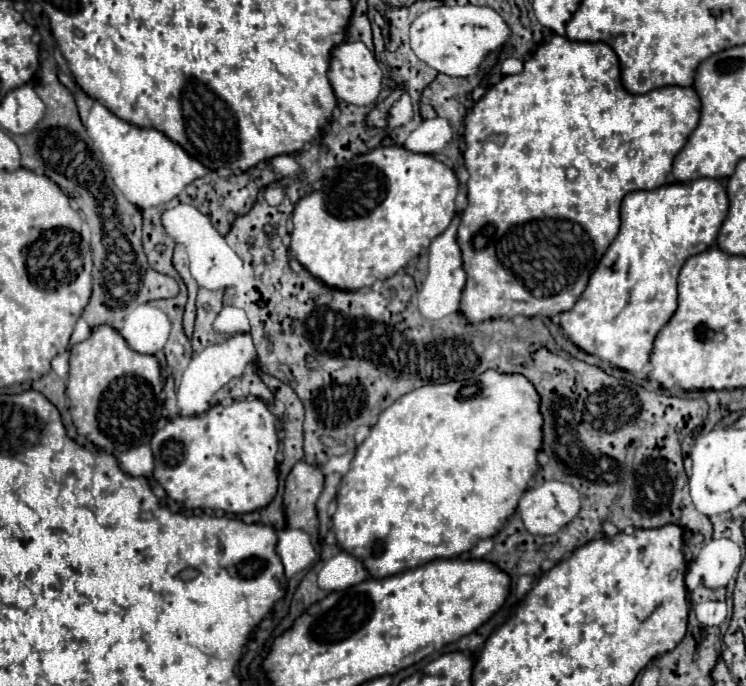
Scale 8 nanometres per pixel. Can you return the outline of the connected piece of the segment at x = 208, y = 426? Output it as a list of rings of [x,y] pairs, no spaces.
[[[234,400],[230,406],[216,404],[202,416],[176,416],[156,432],[150,440],[154,452],[154,480],[164,488],[168,498],[180,502],[184,510],[222,510],[228,514],[246,514],[256,512],[274,498],[278,488],[276,476],[276,452],[278,452],[278,434],[276,434],[276,416],[268,410],[266,402],[254,400]]]

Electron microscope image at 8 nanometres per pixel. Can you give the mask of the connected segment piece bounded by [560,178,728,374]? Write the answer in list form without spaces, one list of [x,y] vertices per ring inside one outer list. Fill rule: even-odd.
[[[712,178],[664,184],[656,190],[636,190],[626,194],[620,208],[620,232],[590,274],[580,300],[572,306],[572,310],[560,314],[562,332],[588,354],[594,354],[630,374],[638,374],[648,364],[654,336],[676,312],[676,278],[682,264],[696,252],[704,252],[716,240],[716,232],[720,230],[726,212],[728,196],[724,186]]]

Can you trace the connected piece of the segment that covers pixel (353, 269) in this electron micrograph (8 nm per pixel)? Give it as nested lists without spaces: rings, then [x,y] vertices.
[[[380,146],[354,156],[346,168],[320,190],[306,194],[294,206],[294,228],[290,232],[290,256],[318,282],[338,290],[368,288],[374,280],[386,280],[424,252],[454,218],[458,178],[452,168],[430,154],[414,154],[402,146]]]

